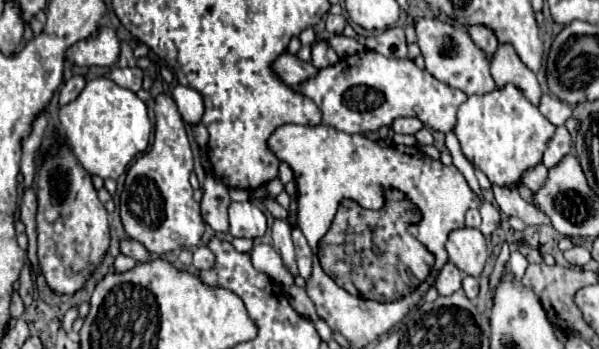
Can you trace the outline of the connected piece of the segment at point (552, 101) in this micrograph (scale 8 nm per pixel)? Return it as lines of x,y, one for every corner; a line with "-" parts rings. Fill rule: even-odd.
546,93
542,95
538,109
540,109
540,113
542,113
544,117
548,117
556,127
562,125
562,123
566,123
566,119
572,115
572,109
570,109
564,101
560,101
560,99
554,97
554,95
546,95

